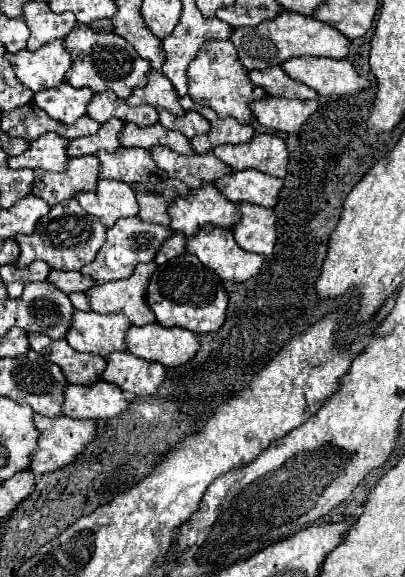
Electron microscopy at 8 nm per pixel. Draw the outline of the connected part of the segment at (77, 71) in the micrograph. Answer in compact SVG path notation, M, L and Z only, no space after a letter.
M76 24L72 28L72 34L68 38L62 38L64 46L68 46L68 52L72 54L72 66L68 70L66 82L74 88L90 88L92 92L104 92L112 90L118 98L128 98L132 94L132 88L146 84L146 74L152 70L152 66L136 54L136 50L118 34L104 34L98 30L92 30L90 26Z

